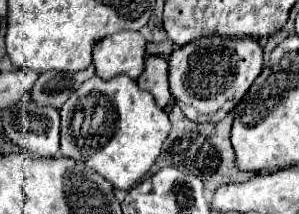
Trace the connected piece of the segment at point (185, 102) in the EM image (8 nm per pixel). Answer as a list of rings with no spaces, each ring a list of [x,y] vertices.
[[[200,38],[170,56],[170,92],[192,122],[220,122],[248,92],[262,70],[262,46],[254,38]]]

